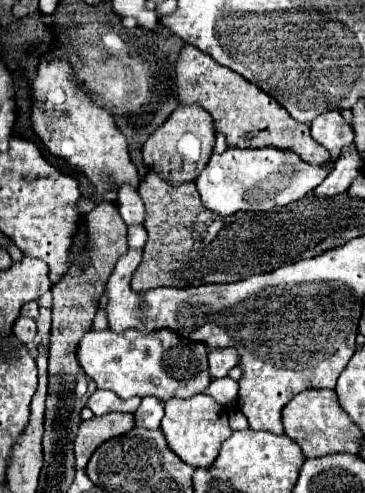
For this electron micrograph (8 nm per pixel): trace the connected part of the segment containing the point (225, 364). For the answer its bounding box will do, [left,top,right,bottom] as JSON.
[208,349,238,379]

